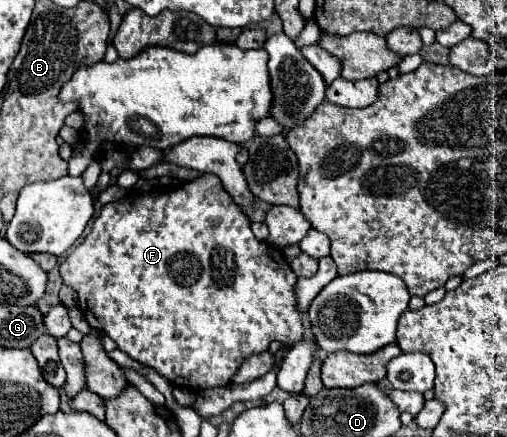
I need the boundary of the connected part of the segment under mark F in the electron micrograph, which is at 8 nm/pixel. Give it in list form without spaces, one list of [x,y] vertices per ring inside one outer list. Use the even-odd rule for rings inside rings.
[[[202,174],[204,178],[186,182],[172,190],[158,190],[152,194],[134,194],[130,192],[126,198],[110,202],[102,208],[102,214],[96,218],[92,232],[82,240],[80,246],[74,248],[74,252],[60,264],[60,276],[64,284],[74,288],[78,292],[78,306],[84,312],[88,324],[104,334],[108,334],[118,348],[128,354],[130,358],[142,362],[144,366],[150,366],[158,370],[164,378],[168,378],[174,386],[184,386],[192,390],[206,390],[216,386],[226,386],[238,366],[244,358],[252,354],[260,354],[268,350],[268,344],[272,340],[278,340],[282,344],[292,346],[302,338],[302,316],[296,310],[294,302],[294,284],[296,276],[292,268],[282,260],[282,252],[268,246],[266,242],[256,240],[256,236],[250,230],[250,220],[240,212],[240,208],[232,202],[228,192],[222,188],[216,174]]]

